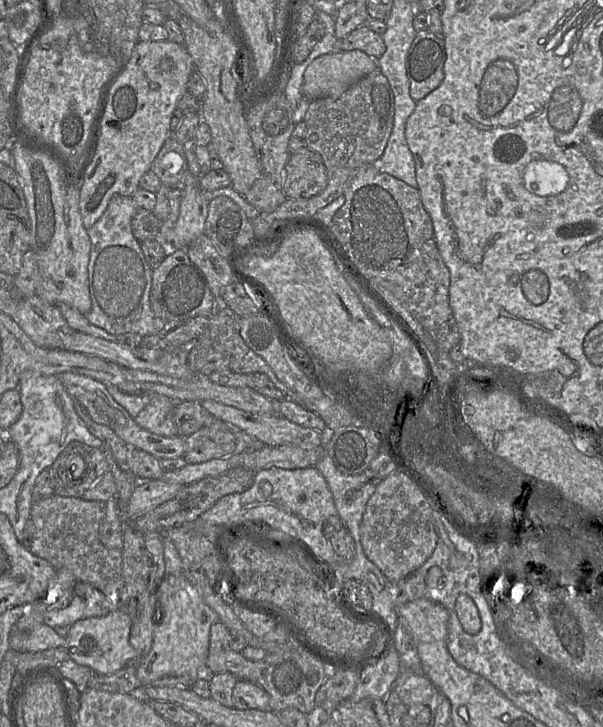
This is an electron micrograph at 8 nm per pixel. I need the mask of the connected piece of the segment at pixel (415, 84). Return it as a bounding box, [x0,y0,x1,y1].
[407,31,445,101]

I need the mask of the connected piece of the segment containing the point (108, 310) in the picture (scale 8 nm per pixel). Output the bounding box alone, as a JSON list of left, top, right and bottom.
[85,196,158,337]

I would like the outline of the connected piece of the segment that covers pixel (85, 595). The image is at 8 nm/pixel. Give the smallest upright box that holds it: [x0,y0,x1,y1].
[42,581,109,628]

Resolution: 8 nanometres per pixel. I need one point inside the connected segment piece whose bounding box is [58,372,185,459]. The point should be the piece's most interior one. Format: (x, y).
(102, 407)

